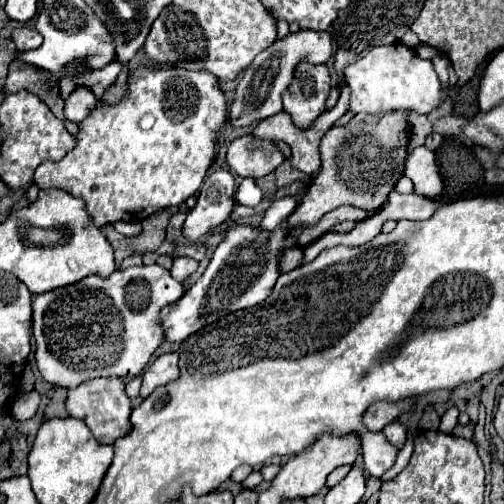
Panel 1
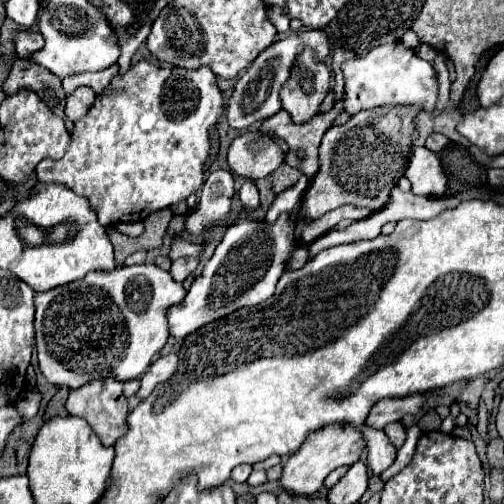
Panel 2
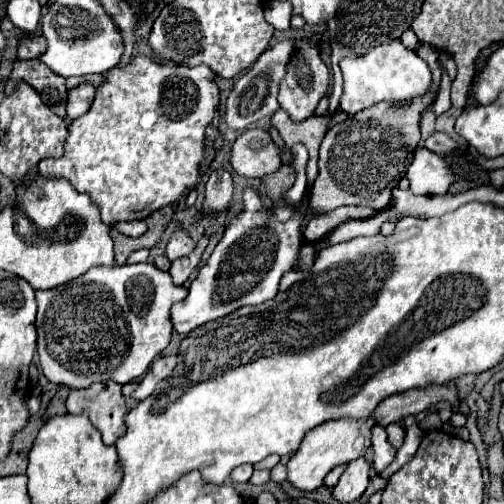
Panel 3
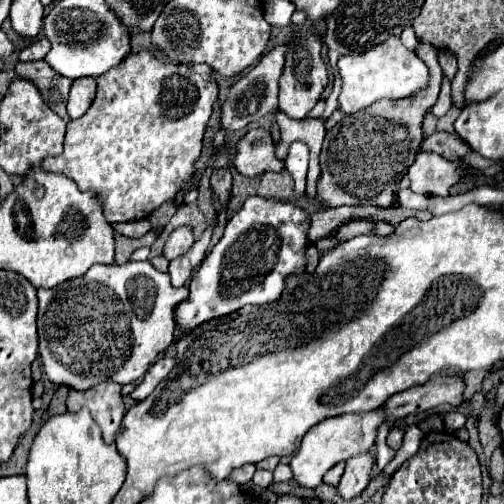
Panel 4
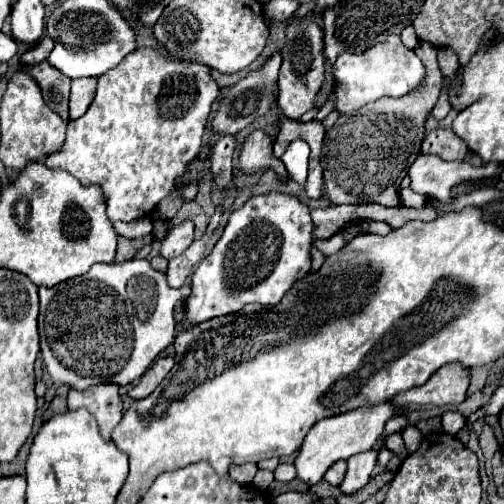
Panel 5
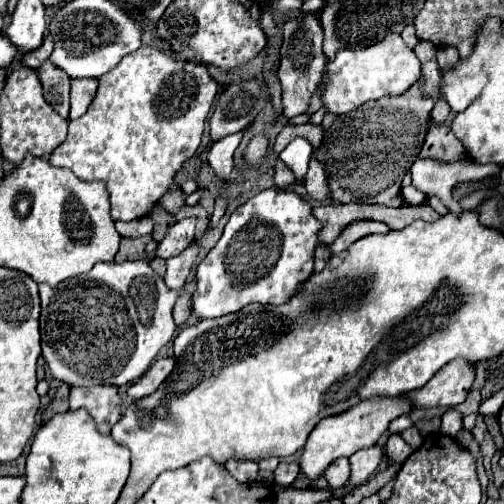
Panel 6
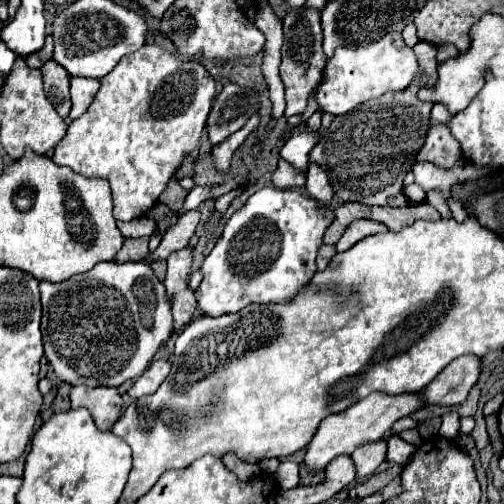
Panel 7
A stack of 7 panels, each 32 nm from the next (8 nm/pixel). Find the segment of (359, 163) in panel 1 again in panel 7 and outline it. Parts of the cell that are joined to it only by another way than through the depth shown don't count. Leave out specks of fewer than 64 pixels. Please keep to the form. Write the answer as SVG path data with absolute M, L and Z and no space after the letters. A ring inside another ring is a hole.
M418 42L414 54L418 58L420 70L418 76L402 92L388 92L380 98L372 98L362 104L362 108L336 116L330 128L326 128L322 140L310 152L310 162L322 166L326 172L336 172L338 182L334 182L336 196L376 206L406 206L408 198L402 192L404 174L412 168L416 154L420 152L420 134L422 144L430 128L430 110L432 102L418 100L418 88L436 82L436 52L438 48L430 42Z

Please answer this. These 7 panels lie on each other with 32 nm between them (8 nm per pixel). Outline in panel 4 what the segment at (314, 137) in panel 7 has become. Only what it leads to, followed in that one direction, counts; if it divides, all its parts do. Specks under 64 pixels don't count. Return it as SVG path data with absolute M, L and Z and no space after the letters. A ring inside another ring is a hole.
M294 142L288 148L288 154L284 158L284 166L288 168L290 176L296 182L296 196L298 198L306 188L306 170L308 170L308 146L304 142Z

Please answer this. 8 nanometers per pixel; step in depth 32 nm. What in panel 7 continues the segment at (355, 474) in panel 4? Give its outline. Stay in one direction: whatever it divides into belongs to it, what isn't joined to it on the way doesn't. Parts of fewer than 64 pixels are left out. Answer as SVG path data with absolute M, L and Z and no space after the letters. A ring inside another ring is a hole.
M386 440L366 442L352 454L352 460L356 464L356 480L366 478L366 474L374 474L376 468L386 460Z

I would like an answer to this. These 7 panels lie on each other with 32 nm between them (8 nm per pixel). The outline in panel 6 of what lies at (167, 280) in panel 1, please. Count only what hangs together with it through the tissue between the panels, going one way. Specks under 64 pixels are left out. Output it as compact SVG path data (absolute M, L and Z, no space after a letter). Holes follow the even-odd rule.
M146 260L122 264L100 262L90 272L72 276L56 286L40 284L42 356L46 358L52 376L70 386L122 386L138 380L148 370L160 348L164 348L176 332L172 318L176 298L178 294L166 288L164 280L150 268Z

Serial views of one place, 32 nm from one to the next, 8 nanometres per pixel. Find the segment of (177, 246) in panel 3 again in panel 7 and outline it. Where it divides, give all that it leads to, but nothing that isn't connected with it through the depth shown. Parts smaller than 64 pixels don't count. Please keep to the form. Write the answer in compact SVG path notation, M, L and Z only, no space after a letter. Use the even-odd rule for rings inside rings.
M198 208L182 214L182 216L178 218L178 222L172 224L172 226L166 230L160 246L158 246L156 250L152 250L150 256L146 256L144 262L146 262L146 264L152 264L152 262L158 262L158 260L166 260L168 254L176 252L176 250L182 248L182 246L188 246L194 230L196 230L196 226L198 226L198 222L200 222L200 210L198 210Z

